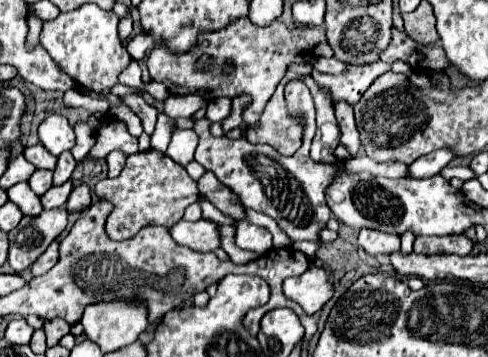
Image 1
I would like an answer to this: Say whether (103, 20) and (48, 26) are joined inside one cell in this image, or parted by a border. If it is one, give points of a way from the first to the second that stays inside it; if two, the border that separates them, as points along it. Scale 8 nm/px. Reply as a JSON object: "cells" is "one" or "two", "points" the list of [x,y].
{"cells":"one","points":[[95,15],[75,15]]}

